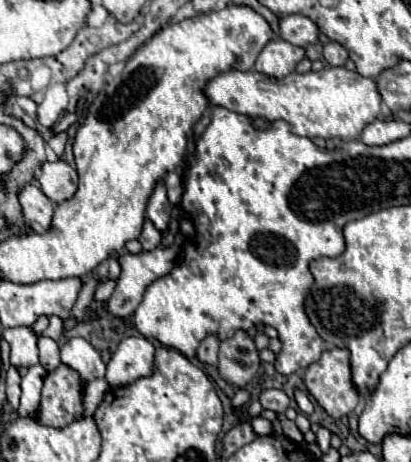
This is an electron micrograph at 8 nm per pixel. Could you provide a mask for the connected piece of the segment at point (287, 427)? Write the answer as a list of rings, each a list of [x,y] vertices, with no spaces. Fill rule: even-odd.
[[[277,414],[277,417],[280,421],[283,434],[297,445],[304,444],[304,436],[300,430],[298,430],[295,422],[289,420],[285,414]]]

